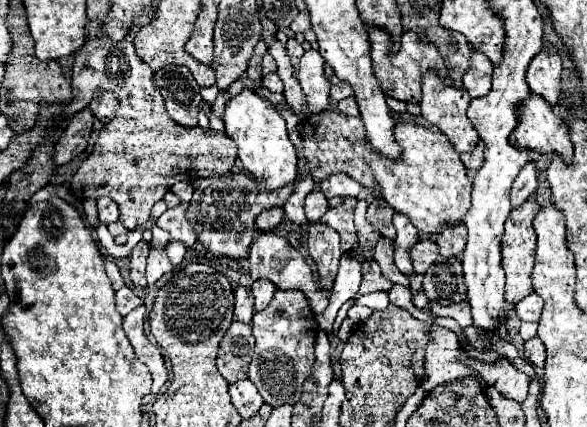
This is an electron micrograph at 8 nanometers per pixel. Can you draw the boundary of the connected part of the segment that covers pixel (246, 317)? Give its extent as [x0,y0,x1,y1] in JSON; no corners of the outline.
[234,287,253,323]

